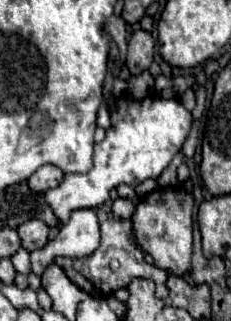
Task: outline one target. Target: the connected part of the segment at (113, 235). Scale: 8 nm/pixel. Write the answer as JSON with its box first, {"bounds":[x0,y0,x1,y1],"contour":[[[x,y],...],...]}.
{"bounds":[55,217,167,299],"contour":[[[109,217],[103,225],[101,225],[101,247],[95,251],[95,255],[89,257],[89,271],[83,271],[87,259],[67,259],[67,257],[55,257],[55,263],[67,273],[67,277],[79,285],[81,289],[85,289],[89,295],[97,295],[97,297],[105,297],[111,291],[115,291],[117,287],[127,287],[133,279],[141,277],[141,273],[147,271],[147,275],[155,281],[157,285],[157,297],[163,299],[167,297],[167,289],[165,289],[165,279],[167,279],[167,271],[157,269],[157,267],[147,267],[145,269],[145,259],[143,253],[137,249],[137,245],[133,245],[133,235],[131,235],[131,221],[115,221],[113,217]]]}

